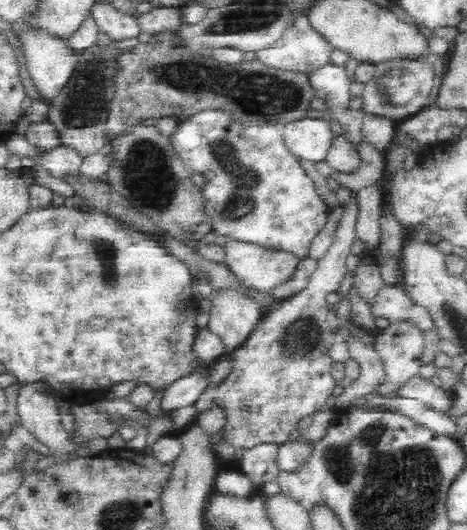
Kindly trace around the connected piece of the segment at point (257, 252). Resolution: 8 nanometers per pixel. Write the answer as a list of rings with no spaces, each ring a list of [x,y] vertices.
[[[234,239],[226,241],[225,265],[233,272],[235,278],[246,287],[256,290],[258,293],[267,294],[277,285],[286,282],[296,272],[297,266],[303,258],[300,254],[282,247],[258,245],[255,242],[244,242]]]

